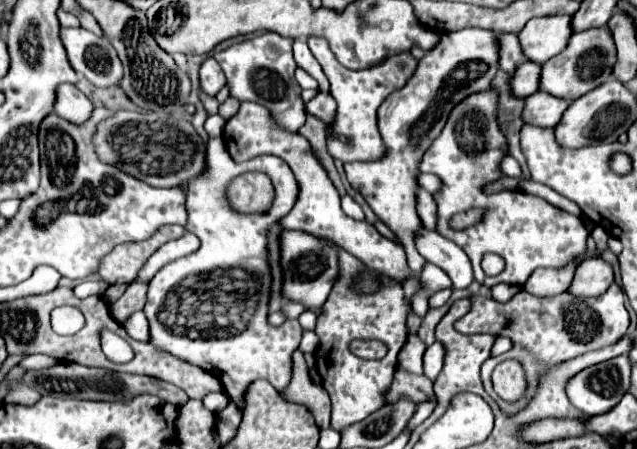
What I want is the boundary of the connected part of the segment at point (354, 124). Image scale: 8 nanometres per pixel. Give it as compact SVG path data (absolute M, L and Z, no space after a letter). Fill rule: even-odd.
M309 38L309 50L325 70L325 76L331 82L331 96L337 102L337 112L335 120L327 124L327 150L335 160L341 162L361 162L361 160L377 160L383 156L385 146L381 142L379 130L377 130L377 108L381 102L397 88L403 88L407 78L415 72L417 60L405 52L387 58L383 64L371 66L367 70L349 70L341 66L335 58L333 52L329 50L327 42L323 38ZM345 134L351 138L351 144L341 144L339 136Z

